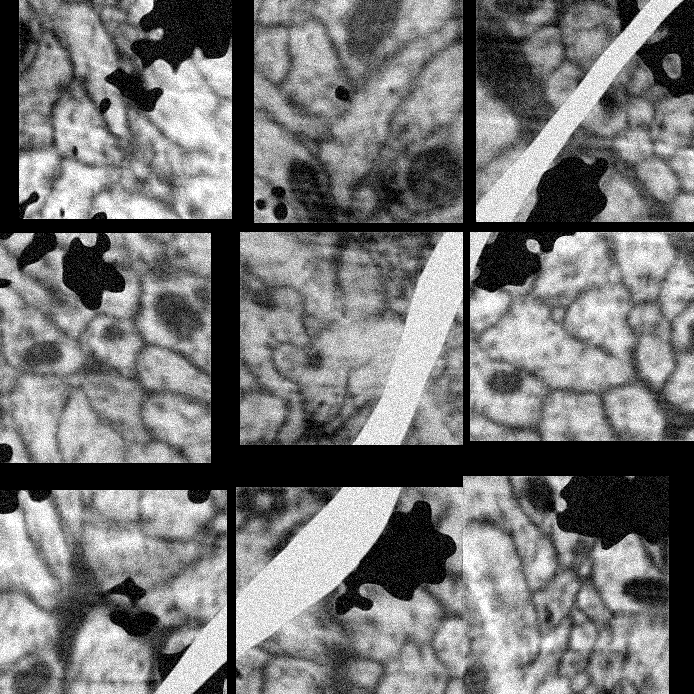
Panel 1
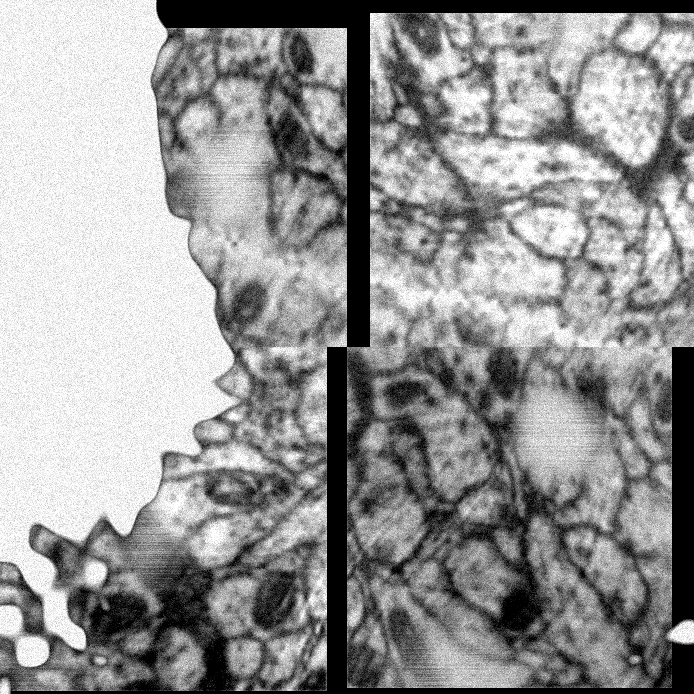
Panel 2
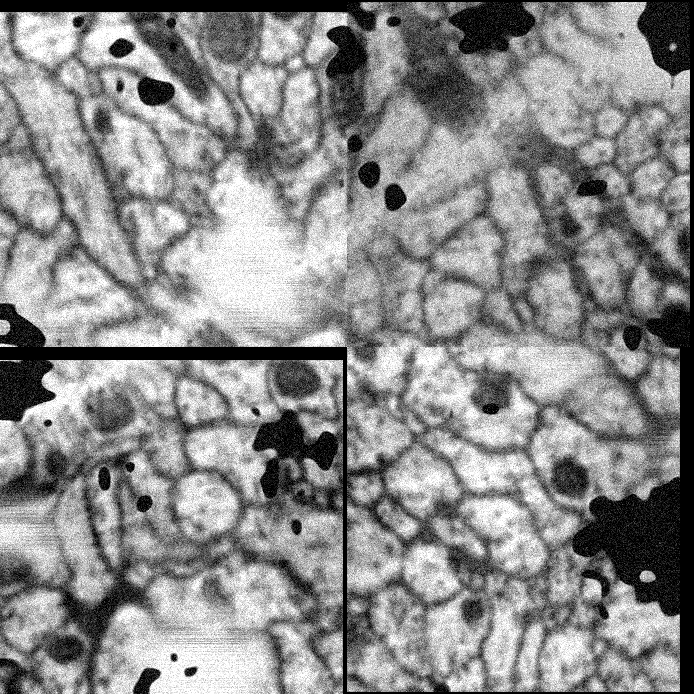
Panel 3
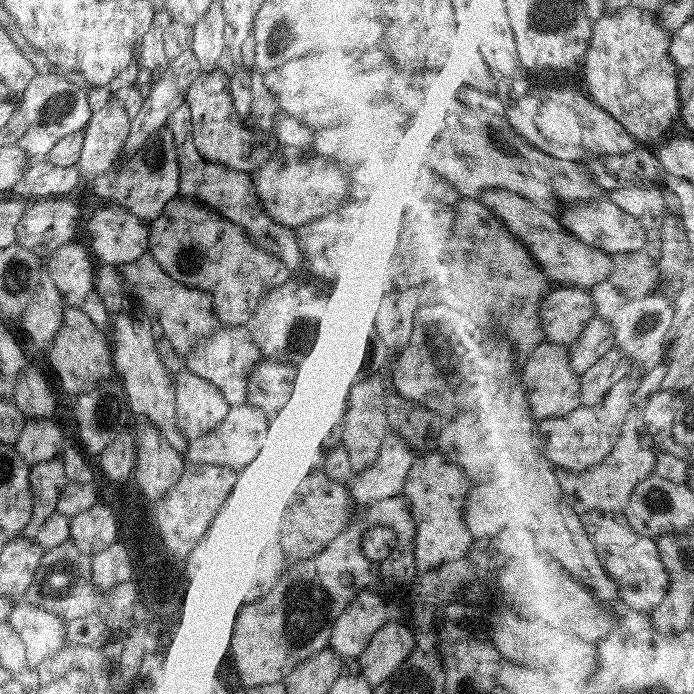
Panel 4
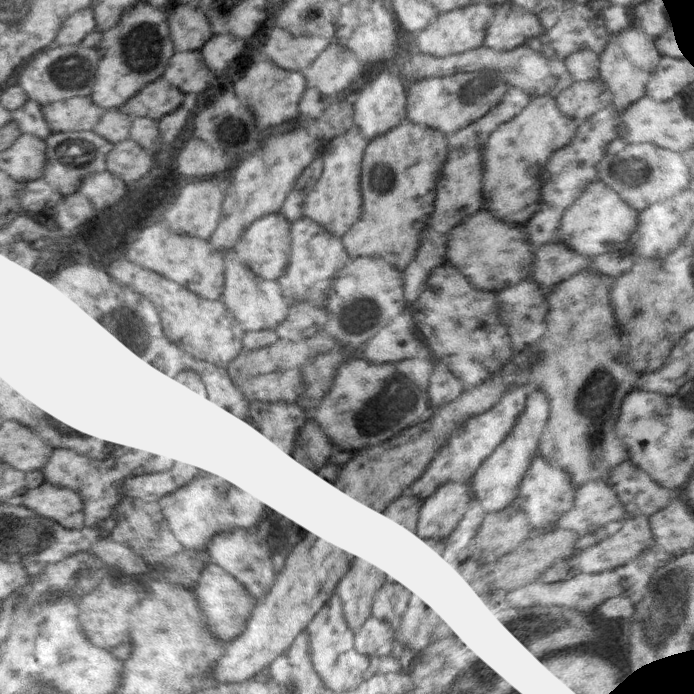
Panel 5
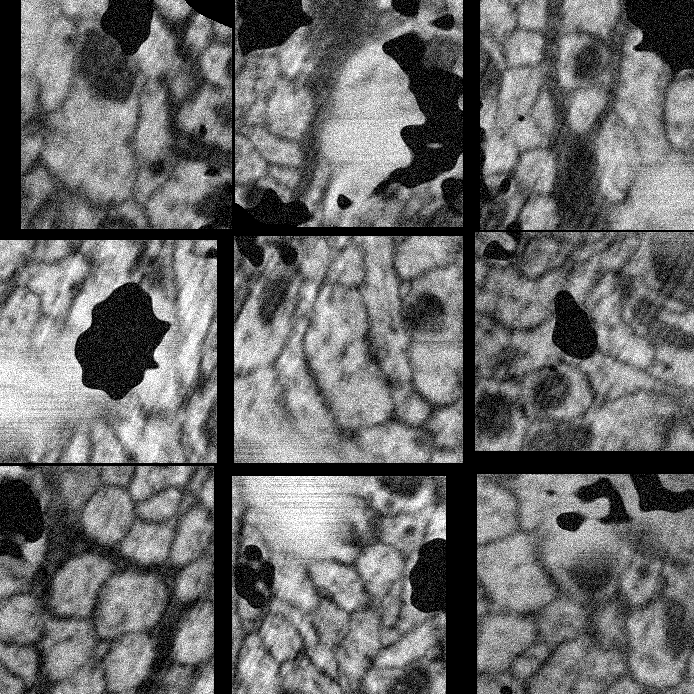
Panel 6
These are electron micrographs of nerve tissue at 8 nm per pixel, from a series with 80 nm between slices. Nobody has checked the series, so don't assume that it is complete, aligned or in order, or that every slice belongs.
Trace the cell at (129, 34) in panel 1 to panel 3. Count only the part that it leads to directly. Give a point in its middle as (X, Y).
(71, 72)

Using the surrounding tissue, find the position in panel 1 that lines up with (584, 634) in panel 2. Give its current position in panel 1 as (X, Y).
(96, 64)

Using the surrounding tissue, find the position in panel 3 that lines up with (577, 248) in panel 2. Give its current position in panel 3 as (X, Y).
(188, 486)

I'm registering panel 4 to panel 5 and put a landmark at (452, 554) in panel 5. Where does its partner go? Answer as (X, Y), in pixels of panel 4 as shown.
(625, 314)

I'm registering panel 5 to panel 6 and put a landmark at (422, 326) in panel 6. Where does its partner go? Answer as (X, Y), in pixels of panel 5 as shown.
(621, 180)

